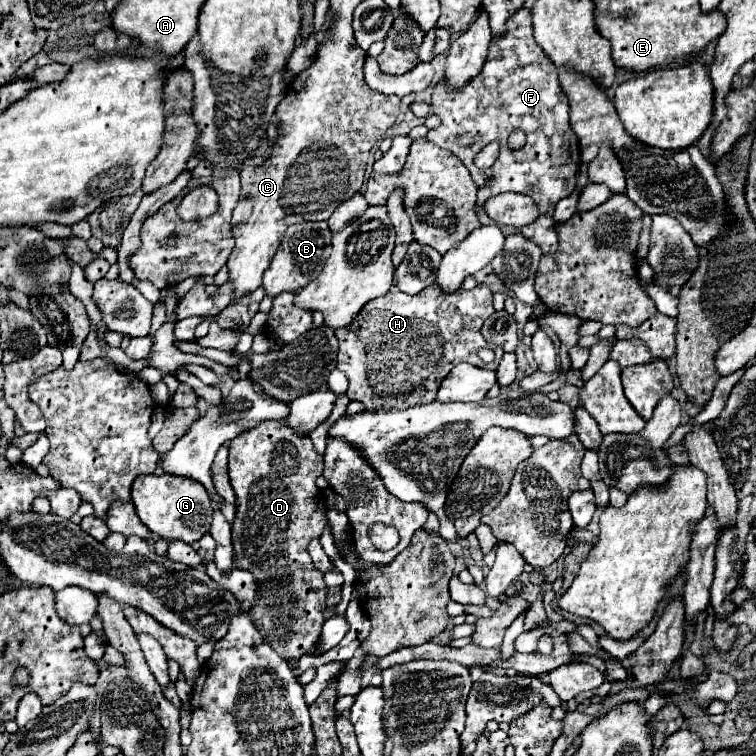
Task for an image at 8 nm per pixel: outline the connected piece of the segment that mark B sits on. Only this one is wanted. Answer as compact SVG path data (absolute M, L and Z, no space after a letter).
M303 222L287 228L283 244L279 246L271 268L263 276L263 290L269 298L281 292L299 292L319 276L331 254L331 230L327 222Z

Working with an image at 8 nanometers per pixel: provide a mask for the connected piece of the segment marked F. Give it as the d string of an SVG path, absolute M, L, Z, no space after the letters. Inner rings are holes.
M521 8L515 16L509 18L507 22L507 34L501 38L493 38L491 46L489 46L489 56L487 62L481 70L481 74L477 78L473 78L463 90L453 92L449 90L443 80L435 86L433 90L433 114L437 114L441 118L441 126L435 130L429 130L427 140L437 144L439 148L451 150L471 172L475 184L479 186L479 220L481 224L489 224L489 216L483 210L483 204L503 192L517 192L517 194L527 194L535 200L535 204L539 206L539 218L535 224L529 224L525 228L507 228L501 226L505 234L513 234L513 232L521 232L525 234L529 240L533 240L535 244L541 246L543 254L553 254L557 250L557 234L555 234L555 220L553 220L553 212L555 212L555 204L559 200L563 200L565 196L569 196L575 190L575 176L581 164L581 146L579 140L575 136L575 132L571 130L569 124L569 104L567 104L567 96L563 96L563 88L559 88L559 76L557 76L557 68L551 64L551 60L547 58L547 54L539 48L539 44L535 44L533 38L533 24L531 24L531 10ZM513 130L525 130L527 132L527 144L523 146L523 150L511 150L507 146L507 136ZM461 132L471 132L475 136L475 144L473 146L459 146L457 144L457 136ZM489 142L499 142L501 152L499 158L495 160L495 164L487 170L479 170L473 164L475 154L487 146Z

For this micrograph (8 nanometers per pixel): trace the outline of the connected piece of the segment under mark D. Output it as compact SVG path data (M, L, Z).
M265 422L255 426L253 430L247 430L243 434L239 434L235 440L231 440L229 446L229 480L231 480L231 488L237 496L237 512L235 512L235 522L233 522L233 550L235 550L235 566L241 570L251 570L255 576L255 582L259 584L259 600L255 606L251 606L251 618L255 620L255 626L259 628L259 632L263 632L263 640L267 640L271 644L271 648L275 648L275 652L279 652L279 656L283 656L283 660L291 662L291 660L299 660L301 656L307 654L315 654L317 646L319 646L319 638L321 638L321 628L325 624L325 598L327 598L327 586L323 582L323 572L319 572L313 566L313 560L307 552L307 546L313 538L321 538L325 526L329 524L327 520L327 504L323 502L323 490L317 488L315 480L323 474L323 456L313 448L313 442L309 436L299 436L295 432L291 432L291 428L287 428L285 424L277 424L277 422Z

